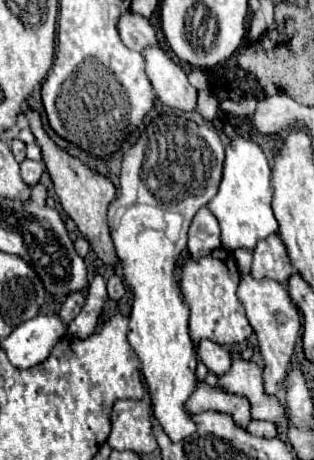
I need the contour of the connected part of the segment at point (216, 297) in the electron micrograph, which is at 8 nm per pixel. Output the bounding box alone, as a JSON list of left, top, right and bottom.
[181,249,253,347]

